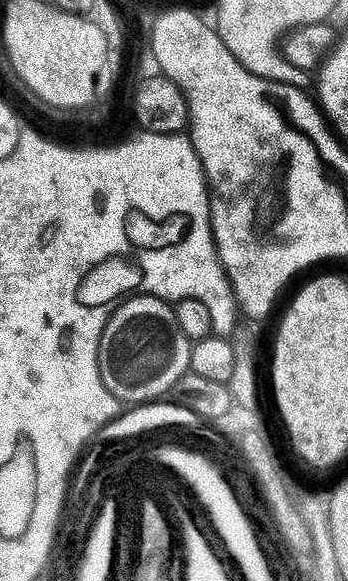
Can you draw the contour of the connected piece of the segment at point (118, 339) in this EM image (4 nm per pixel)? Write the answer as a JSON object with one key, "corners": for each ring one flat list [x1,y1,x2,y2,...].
{"corners":[[135,295,124,300,111,314,99,348,99,370,105,387,124,406,138,407,158,402,167,392,174,390,179,380,191,373,193,343,183,334,175,318,175,310,168,302,157,297]]}

